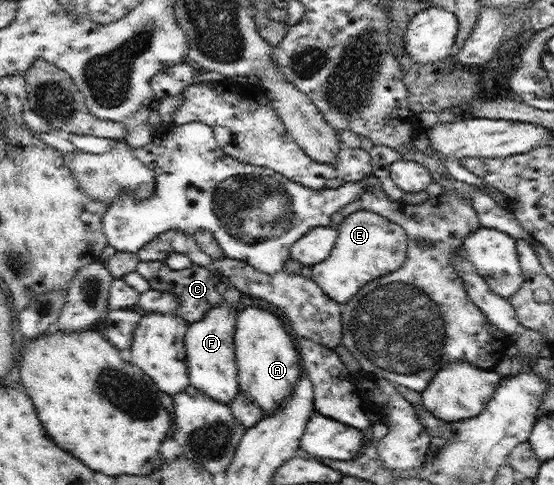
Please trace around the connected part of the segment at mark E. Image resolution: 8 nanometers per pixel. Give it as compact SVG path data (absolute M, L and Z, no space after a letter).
M356 211L336 226L338 238L330 256L311 266L311 278L338 305L348 303L368 282L397 271L407 257L407 232L399 224L370 211Z

